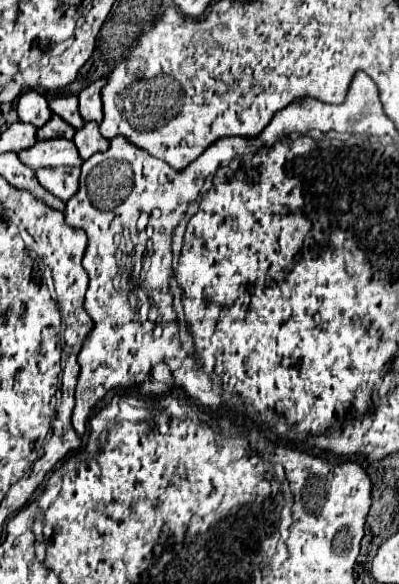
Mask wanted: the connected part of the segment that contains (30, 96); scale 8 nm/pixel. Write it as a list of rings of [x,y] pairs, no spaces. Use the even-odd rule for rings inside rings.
[[[25,91],[19,97],[17,113],[19,113],[21,121],[31,123],[35,127],[43,127],[53,117],[53,111],[49,109],[47,99],[37,91]]]

